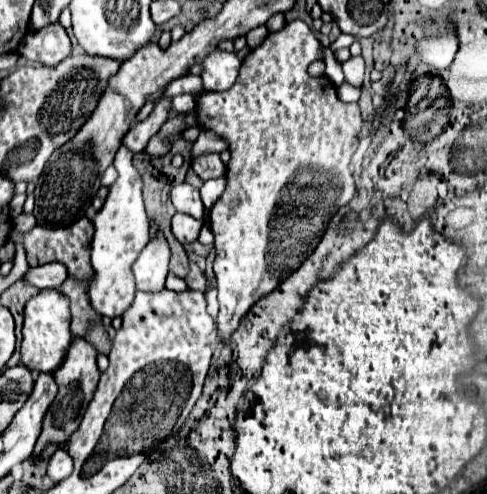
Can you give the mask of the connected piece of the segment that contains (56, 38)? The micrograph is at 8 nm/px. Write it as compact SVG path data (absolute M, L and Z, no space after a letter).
M57 23L39 29L35 35L27 35L19 45L19 55L41 61L43 65L57 65L71 53L71 41L65 29Z

